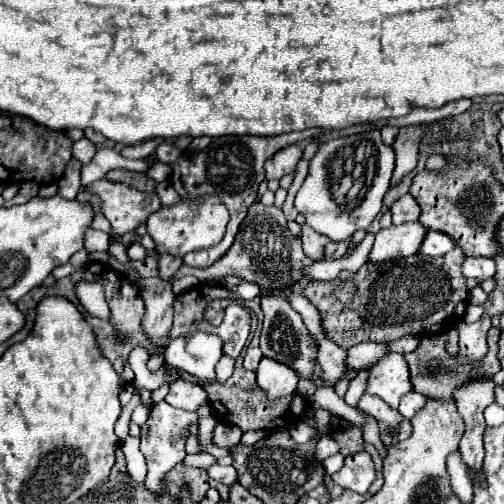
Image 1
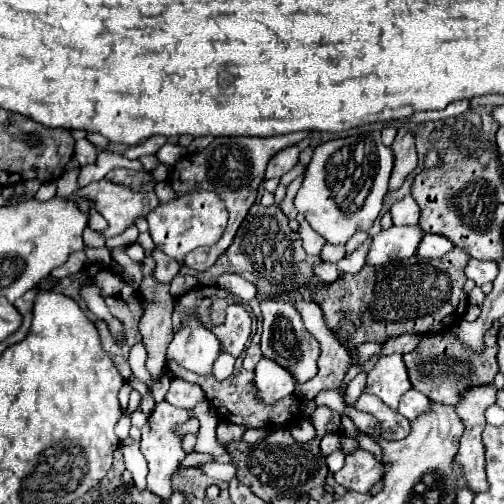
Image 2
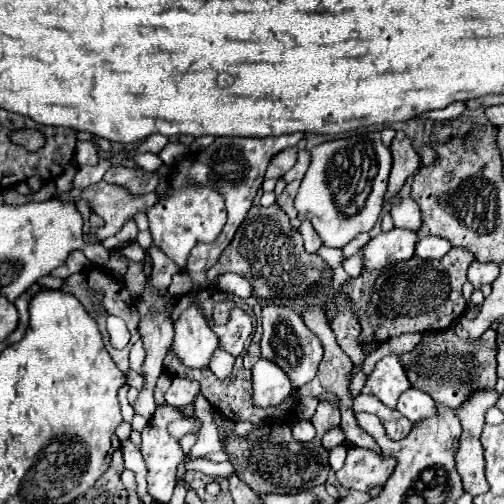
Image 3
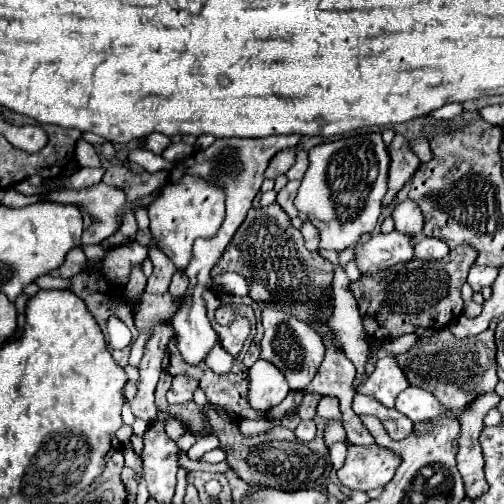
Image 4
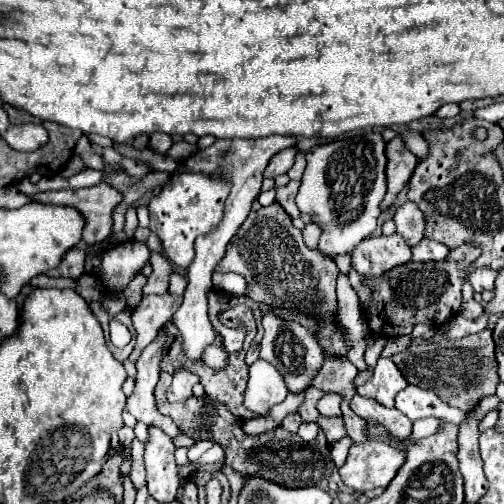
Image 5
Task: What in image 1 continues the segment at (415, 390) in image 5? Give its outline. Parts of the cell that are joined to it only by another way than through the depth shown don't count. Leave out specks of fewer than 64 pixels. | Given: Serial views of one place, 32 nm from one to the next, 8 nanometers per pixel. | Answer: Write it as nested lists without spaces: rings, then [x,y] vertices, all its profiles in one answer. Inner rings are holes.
[[[408,392],[406,396],[402,396],[400,400],[400,406],[398,406],[398,412],[404,416],[404,418],[412,418],[422,406],[424,406],[426,398],[418,392]]]

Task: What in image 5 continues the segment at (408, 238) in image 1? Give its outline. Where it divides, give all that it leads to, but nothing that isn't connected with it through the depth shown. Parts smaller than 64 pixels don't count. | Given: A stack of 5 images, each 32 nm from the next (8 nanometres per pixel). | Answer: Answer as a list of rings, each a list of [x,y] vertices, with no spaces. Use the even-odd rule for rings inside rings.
[[[396,232],[390,236],[370,236],[362,240],[352,252],[352,266],[364,278],[376,278],[396,264],[410,262],[412,248]]]

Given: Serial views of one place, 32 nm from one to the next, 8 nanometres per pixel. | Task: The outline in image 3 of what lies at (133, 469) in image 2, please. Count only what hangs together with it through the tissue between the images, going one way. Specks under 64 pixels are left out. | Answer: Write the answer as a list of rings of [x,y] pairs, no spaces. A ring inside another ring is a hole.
[[[130,439],[121,443],[124,466],[133,471],[137,483],[137,495],[142,498],[148,493],[146,481],[146,464],[139,448]]]

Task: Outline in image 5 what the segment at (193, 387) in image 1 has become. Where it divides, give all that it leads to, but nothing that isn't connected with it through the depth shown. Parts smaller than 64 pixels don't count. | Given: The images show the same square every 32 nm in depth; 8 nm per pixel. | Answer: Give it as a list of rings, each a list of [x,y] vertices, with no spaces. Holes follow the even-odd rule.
[[[186,370],[176,372],[172,386],[168,388],[168,400],[170,402],[184,402],[184,400],[192,398],[192,386],[194,384],[198,384],[198,376],[194,376]]]

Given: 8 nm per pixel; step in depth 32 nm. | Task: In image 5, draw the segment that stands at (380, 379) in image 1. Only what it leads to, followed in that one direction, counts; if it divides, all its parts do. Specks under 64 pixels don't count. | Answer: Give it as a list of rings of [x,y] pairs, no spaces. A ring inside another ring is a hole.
[[[378,358],[378,364],[374,366],[374,374],[368,382],[356,388],[360,396],[368,396],[378,400],[382,406],[392,408],[394,398],[400,390],[404,390],[408,382],[404,380],[404,374],[396,368],[392,358]]]

